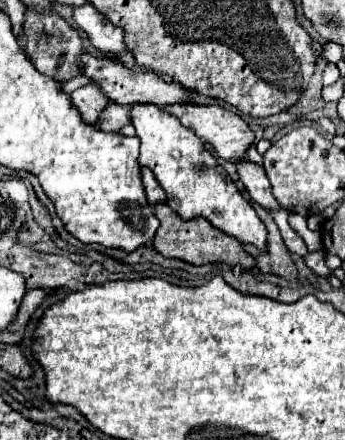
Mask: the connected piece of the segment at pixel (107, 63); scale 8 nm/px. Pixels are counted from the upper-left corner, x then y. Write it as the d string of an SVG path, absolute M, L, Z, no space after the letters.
M86 54L86 58L82 58L82 72L94 84L98 84L98 88L102 90L102 94L110 102L118 102L118 104L156 104L156 106L168 106L168 104L186 104L192 98L192 92L186 90L184 86L180 86L178 82L168 84L162 78L158 78L158 74L152 72L152 70L130 70L122 62L118 62L114 58L106 58L106 56L96 58L92 54Z

